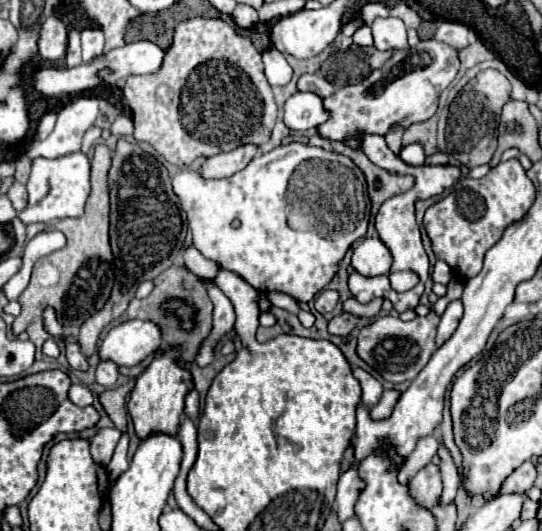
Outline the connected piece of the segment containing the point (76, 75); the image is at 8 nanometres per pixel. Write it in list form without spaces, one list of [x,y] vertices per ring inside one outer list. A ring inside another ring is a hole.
[[[134,41],[128,43],[120,49],[112,49],[110,53],[96,57],[90,65],[78,65],[74,69],[54,69],[54,67],[38,67],[36,71],[32,71],[32,87],[46,95],[46,97],[58,97],[58,95],[74,95],[74,93],[82,93],[86,89],[94,89],[100,83],[116,83],[120,79],[126,79],[130,75],[148,75],[148,73],[156,73],[162,67],[164,61],[164,49],[160,49],[158,45],[150,43],[150,41]]]

